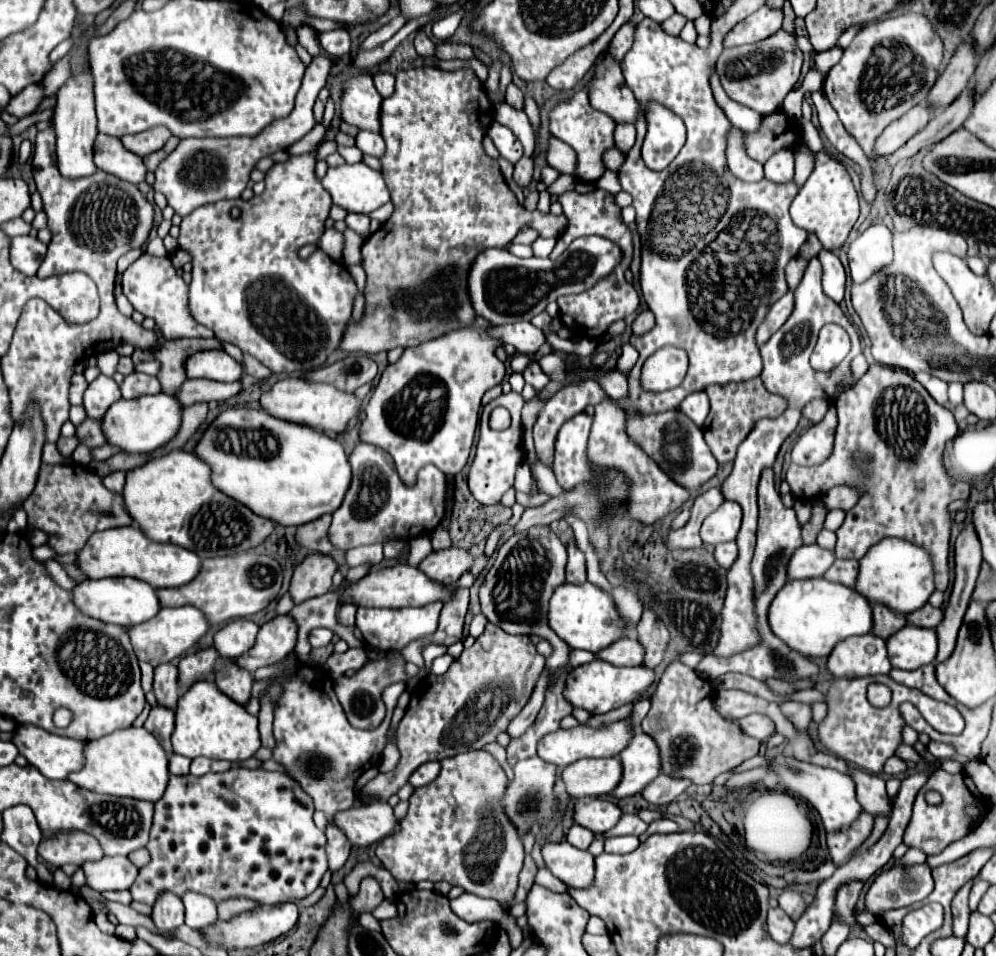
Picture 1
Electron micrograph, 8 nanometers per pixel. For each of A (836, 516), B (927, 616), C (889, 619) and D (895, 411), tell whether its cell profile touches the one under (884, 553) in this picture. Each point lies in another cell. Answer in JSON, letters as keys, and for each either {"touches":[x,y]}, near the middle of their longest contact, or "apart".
{"A":"apart","B":{"touches":[917,609]},"C":{"touches":[890,607]},"D":{"touches":[913,543]}}

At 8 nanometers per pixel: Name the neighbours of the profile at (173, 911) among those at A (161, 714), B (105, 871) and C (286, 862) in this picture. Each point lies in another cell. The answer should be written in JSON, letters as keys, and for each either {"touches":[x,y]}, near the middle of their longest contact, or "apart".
{"A":"apart","B":"apart","C":{"touches":[167,892]}}

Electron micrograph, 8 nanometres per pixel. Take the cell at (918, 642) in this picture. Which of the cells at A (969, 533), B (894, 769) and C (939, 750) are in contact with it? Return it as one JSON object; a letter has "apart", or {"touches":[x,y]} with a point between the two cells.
{"A":{"touches":[937,645]},"B":"apart","C":"apart"}

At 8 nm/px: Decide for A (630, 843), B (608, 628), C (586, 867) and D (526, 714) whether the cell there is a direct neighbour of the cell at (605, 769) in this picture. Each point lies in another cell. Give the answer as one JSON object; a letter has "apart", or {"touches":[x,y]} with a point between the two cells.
{"A":"apart","B":"apart","C":"apart","D":"apart"}

